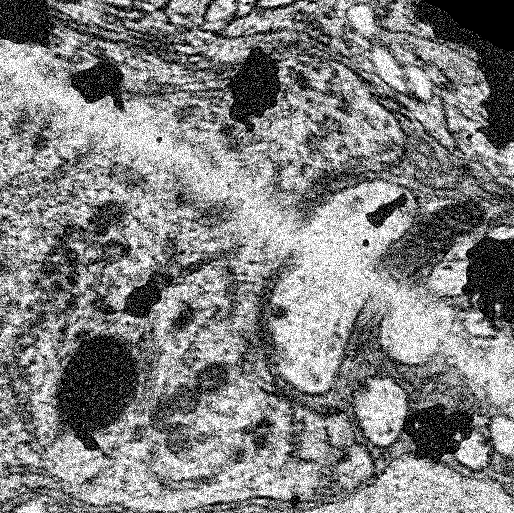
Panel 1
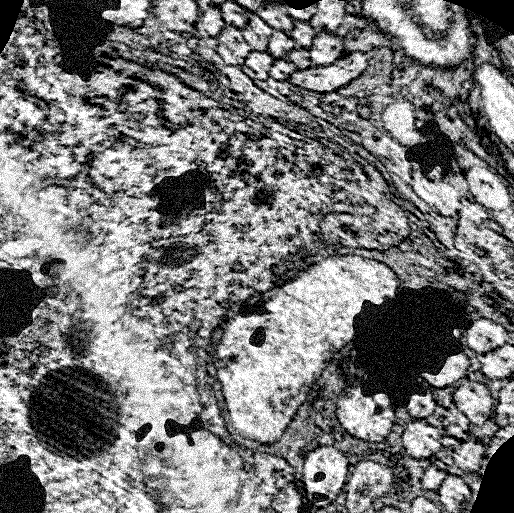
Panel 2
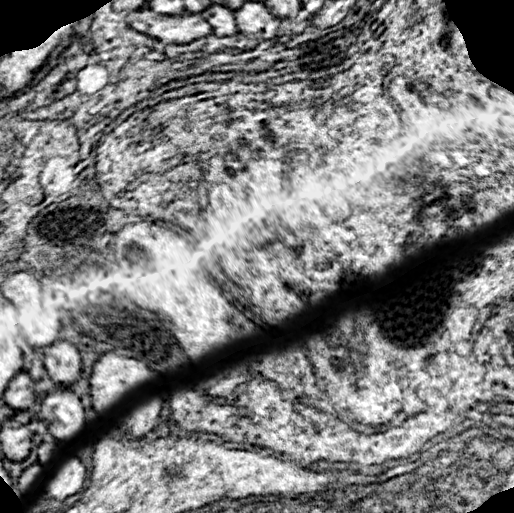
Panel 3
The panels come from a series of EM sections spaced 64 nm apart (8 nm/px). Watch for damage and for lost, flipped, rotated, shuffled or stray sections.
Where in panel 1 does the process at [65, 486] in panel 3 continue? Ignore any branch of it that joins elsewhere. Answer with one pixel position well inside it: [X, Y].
[470, 447]

